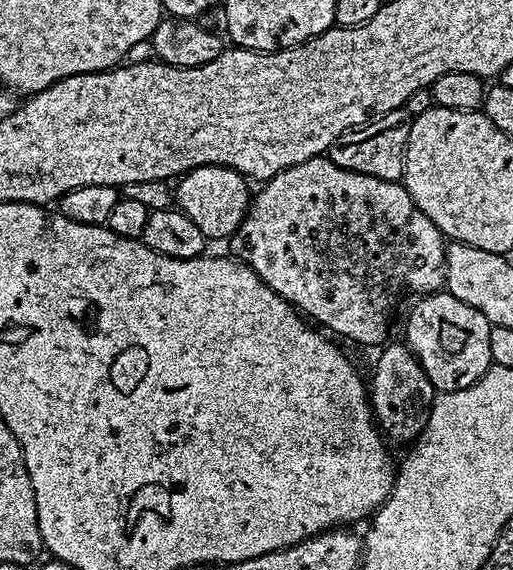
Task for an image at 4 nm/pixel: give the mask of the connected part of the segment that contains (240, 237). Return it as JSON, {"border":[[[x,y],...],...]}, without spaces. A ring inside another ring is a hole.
{"border":[[[319,156],[312,160],[304,160],[304,164],[296,164],[284,172],[280,172],[275,178],[267,180],[259,190],[262,191],[259,194],[257,191],[251,197],[246,216],[238,226],[237,232],[230,235],[228,239],[231,250],[229,253],[237,261],[251,266],[256,272],[256,276],[260,276],[260,280],[264,280],[264,284],[268,288],[272,288],[295,310],[301,312],[307,319],[313,320],[319,327],[325,328],[331,335],[339,334],[339,336],[334,336],[339,339],[347,338],[350,342],[359,342],[362,346],[381,347],[387,341],[386,333],[390,330],[390,317],[394,314],[394,305],[397,304],[401,294],[425,296],[439,293],[445,287],[447,239],[440,232],[440,228],[436,228],[436,224],[432,224],[432,220],[428,220],[428,216],[424,216],[424,212],[420,212],[420,208],[416,208],[412,196],[401,181],[389,182],[380,180],[376,176],[352,172],[348,168],[340,168],[329,156]]]}

